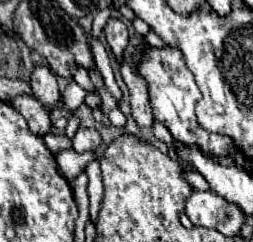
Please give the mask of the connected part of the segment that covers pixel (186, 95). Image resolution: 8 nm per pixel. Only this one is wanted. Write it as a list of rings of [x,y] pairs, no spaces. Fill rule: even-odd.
[[[147,46],[141,54],[141,60],[139,60],[139,74],[147,82],[149,100],[151,100],[155,120],[163,122],[177,142],[197,144],[201,150],[205,150],[205,152],[209,152],[217,158],[227,158],[229,156],[229,148],[235,148],[235,142],[229,136],[211,134],[211,132],[203,130],[197,122],[197,118],[195,118],[195,104],[201,98],[201,90],[199,90],[199,86],[197,86],[197,82],[191,74],[191,70],[187,68],[183,52],[179,48]]]

